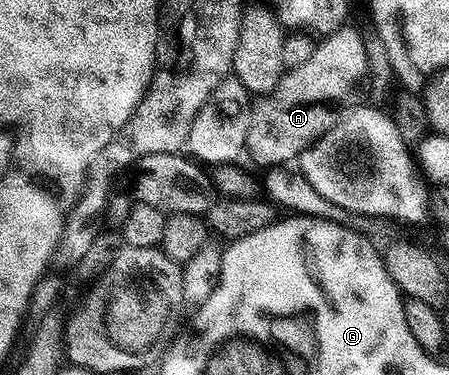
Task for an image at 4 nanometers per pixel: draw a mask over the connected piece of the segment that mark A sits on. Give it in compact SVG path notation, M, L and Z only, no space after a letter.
M349 24L342 25L334 34L322 37L316 43L316 50L311 60L293 69L286 69L278 80L278 84L268 94L260 95L251 108L251 124L247 128L247 144L245 145L248 157L254 158L262 168L284 167L293 158L300 156L311 143L322 138L333 127L335 115L325 106L337 106L345 102L357 90L357 85L366 81L369 69L367 68L367 52L363 52L362 31L352 30Z

